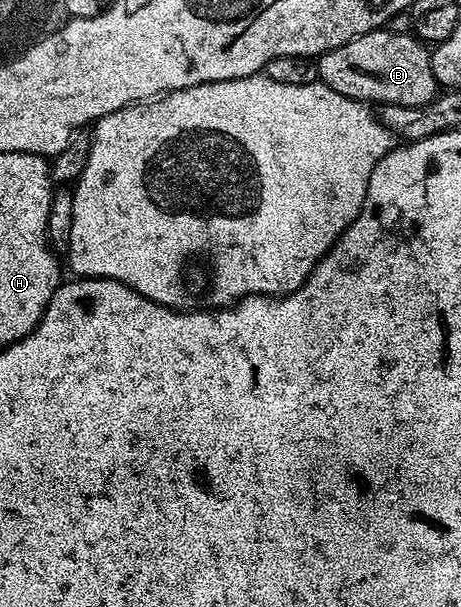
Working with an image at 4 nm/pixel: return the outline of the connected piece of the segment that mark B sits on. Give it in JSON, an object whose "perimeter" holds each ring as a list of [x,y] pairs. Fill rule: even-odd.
{"perimeter":[[[389,28],[371,30],[318,55],[317,65],[320,82],[364,104],[427,105],[441,90],[433,76],[431,50],[411,34],[395,34]]]}

